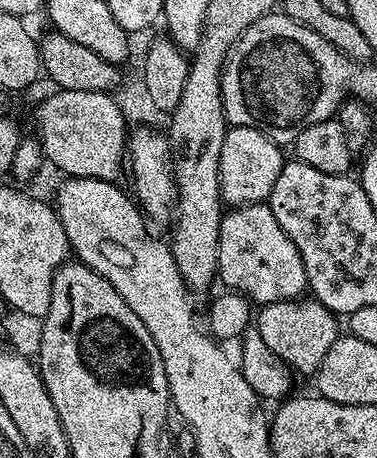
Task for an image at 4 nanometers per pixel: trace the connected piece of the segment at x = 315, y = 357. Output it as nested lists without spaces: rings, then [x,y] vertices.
[[[295,299],[293,301],[277,301],[271,305],[263,305],[256,313],[256,328],[260,339],[268,343],[268,347],[285,365],[289,365],[295,374],[317,374],[320,363],[324,363],[324,355],[332,343],[340,336],[339,318],[313,299]]]

